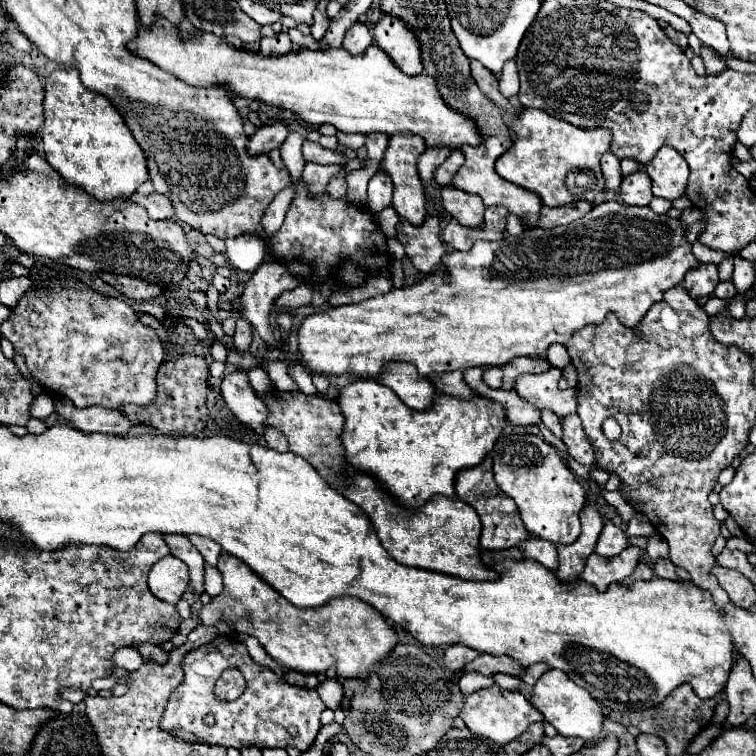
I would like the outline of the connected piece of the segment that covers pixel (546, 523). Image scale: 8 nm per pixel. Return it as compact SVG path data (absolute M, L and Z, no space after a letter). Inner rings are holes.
M506 433L496 441L490 455L494 461L494 479L498 487L516 501L526 529L554 545L574 543L580 535L578 515L586 505L586 489L560 459L556 447L538 435Z

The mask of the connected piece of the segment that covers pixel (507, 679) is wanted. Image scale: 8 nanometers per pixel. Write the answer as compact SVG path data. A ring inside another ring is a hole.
M496 675L496 681L504 689L518 689L522 685L522 679L516 675Z

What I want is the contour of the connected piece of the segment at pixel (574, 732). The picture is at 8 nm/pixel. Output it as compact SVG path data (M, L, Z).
M552 669L552 671L544 673L540 677L540 681L534 685L530 703L564 737L580 737L586 743L596 743L602 733L604 717L606 717L604 707L600 703L596 703L596 699L592 699L592 695L588 695L588 691L584 691L572 679L568 679L568 675L564 675L564 671Z

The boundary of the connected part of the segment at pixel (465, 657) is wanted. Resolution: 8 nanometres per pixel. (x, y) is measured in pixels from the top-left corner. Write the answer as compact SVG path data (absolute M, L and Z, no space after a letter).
M450 645L450 647L446 647L446 651L444 651L444 665L446 665L446 669L450 669L452 673L462 675L462 673L464 673L464 667L466 667L472 659L476 659L478 655L480 655L478 651L468 649L468 647L464 647L464 645Z

